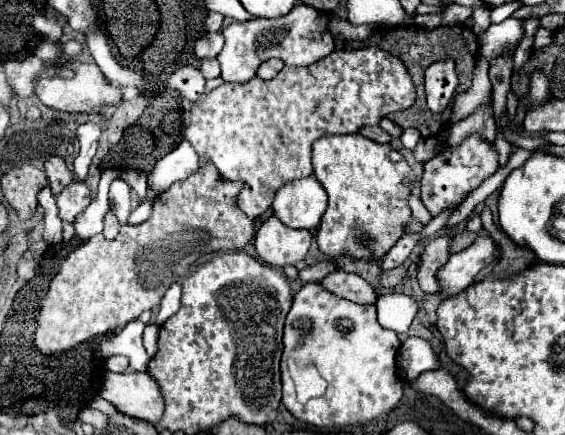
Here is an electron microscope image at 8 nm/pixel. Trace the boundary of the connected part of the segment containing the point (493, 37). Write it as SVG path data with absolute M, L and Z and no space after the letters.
M507 18L501 24L493 24L489 26L489 30L485 34L479 36L479 44L481 44L481 54L491 60L495 56L501 56L509 50L515 50L517 44L523 38L523 20L517 18Z

